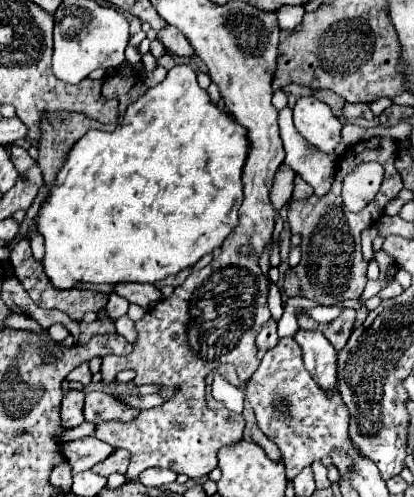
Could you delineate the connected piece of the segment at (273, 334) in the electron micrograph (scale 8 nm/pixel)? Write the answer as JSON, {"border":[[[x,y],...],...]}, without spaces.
{"border":[[[269,319],[261,327],[261,331],[257,335],[257,347],[259,349],[271,349],[271,347],[277,345],[277,341],[279,341],[279,337],[277,337],[277,323],[273,319]]]}

